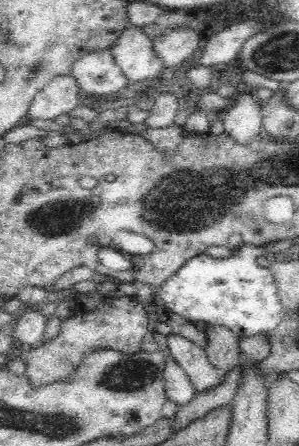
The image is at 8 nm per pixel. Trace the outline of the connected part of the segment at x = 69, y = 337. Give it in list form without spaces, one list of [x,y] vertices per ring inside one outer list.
[[[117,292],[113,301],[107,302],[104,299],[103,305],[95,310],[87,311],[76,304],[75,310],[71,316],[61,322],[60,334],[52,339],[46,340],[45,337],[37,345],[32,346],[30,358],[26,361],[26,376],[33,386],[48,384],[57,380],[68,378],[78,363],[82,361],[83,355],[95,348],[109,348],[111,350],[123,351],[126,354],[135,354],[141,352],[141,343],[143,337],[149,333],[149,315],[145,310],[145,304],[135,296],[129,296],[123,292]]]

